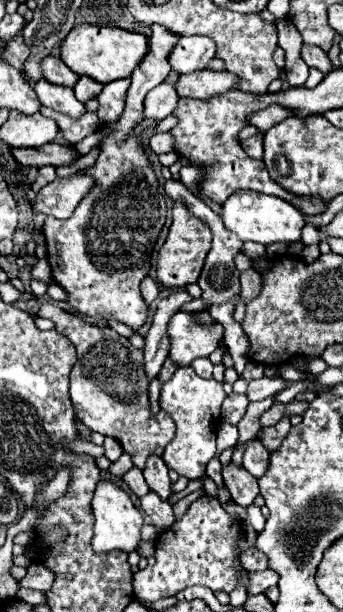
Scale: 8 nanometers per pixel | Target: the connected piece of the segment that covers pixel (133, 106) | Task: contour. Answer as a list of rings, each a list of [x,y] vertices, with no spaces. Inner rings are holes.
[[[152,24],[148,56],[132,72],[126,108],[116,124],[100,126],[100,132],[104,132],[98,142],[100,154],[96,164],[84,170],[84,174],[96,180],[96,186],[84,196],[68,220],[46,218],[42,226],[52,278],[66,290],[68,304],[80,314],[98,320],[116,318],[132,330],[142,328],[148,316],[140,282],[150,272],[150,256],[166,222],[164,192],[160,192],[152,162],[142,150],[142,134],[134,134],[134,128],[144,120],[146,94],[170,74],[168,52],[176,40],[176,34]]]

